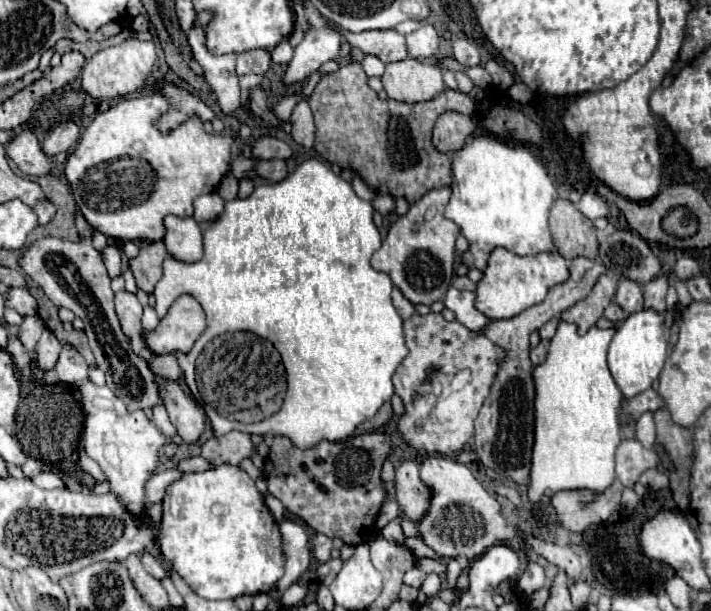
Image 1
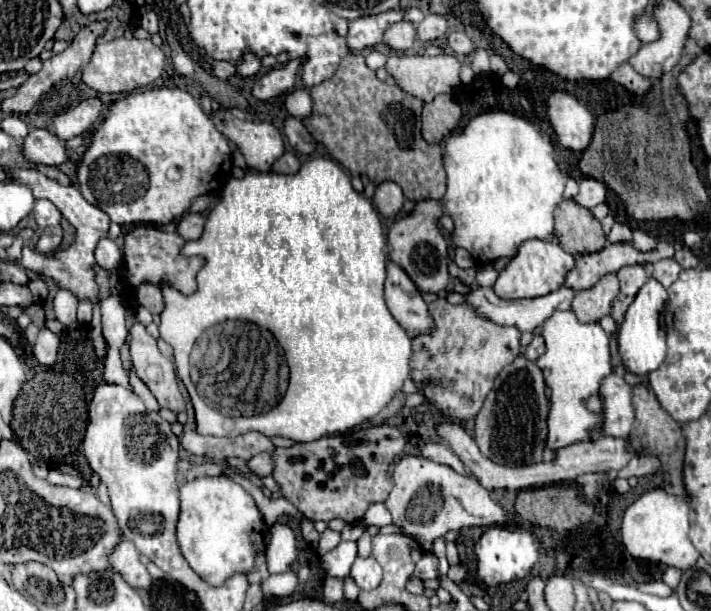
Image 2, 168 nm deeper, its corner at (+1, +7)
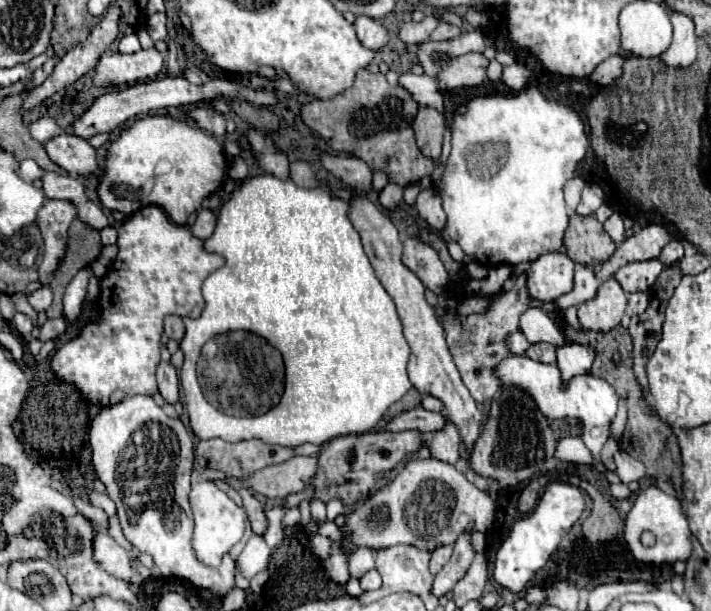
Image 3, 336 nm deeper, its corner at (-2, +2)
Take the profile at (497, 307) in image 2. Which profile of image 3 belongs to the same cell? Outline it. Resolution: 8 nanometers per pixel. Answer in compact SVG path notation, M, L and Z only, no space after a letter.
M577 265L577 267L575 267L575 273L577 273L577 275L575 275L573 291L561 295L561 297L555 301L555 305L557 305L559 309L563 309L563 311L565 311L567 307L581 305L581 303L593 299L595 293L597 293L597 289L599 289L599 285L601 285L601 281L595 277L593 269L589 269L589 267L585 267L585 265Z

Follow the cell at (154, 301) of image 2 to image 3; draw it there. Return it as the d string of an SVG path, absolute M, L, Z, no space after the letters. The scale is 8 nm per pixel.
M167 315L167 317L163 319L163 325L165 325L165 335L167 335L169 339L179 341L179 339L183 337L183 321L181 321L181 317L177 317L177 315Z

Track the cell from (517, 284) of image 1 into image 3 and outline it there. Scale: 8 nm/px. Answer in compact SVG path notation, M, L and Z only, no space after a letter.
M559 251L539 255L527 271L527 291L533 299L555 301L573 287L575 263Z

